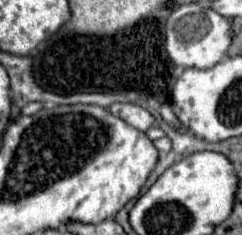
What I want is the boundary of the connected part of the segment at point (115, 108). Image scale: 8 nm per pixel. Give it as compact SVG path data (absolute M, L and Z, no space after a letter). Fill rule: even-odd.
M113 103L109 107L109 113L113 113L115 117L123 119L125 123L129 123L131 127L135 127L139 131L147 131L155 121L149 111L145 111L139 105L133 105L133 103Z

